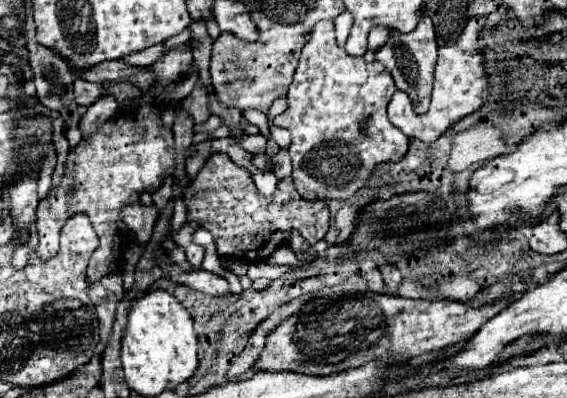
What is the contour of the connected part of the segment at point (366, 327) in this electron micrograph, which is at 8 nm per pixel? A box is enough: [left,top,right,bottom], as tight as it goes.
[254,292,516,376]

